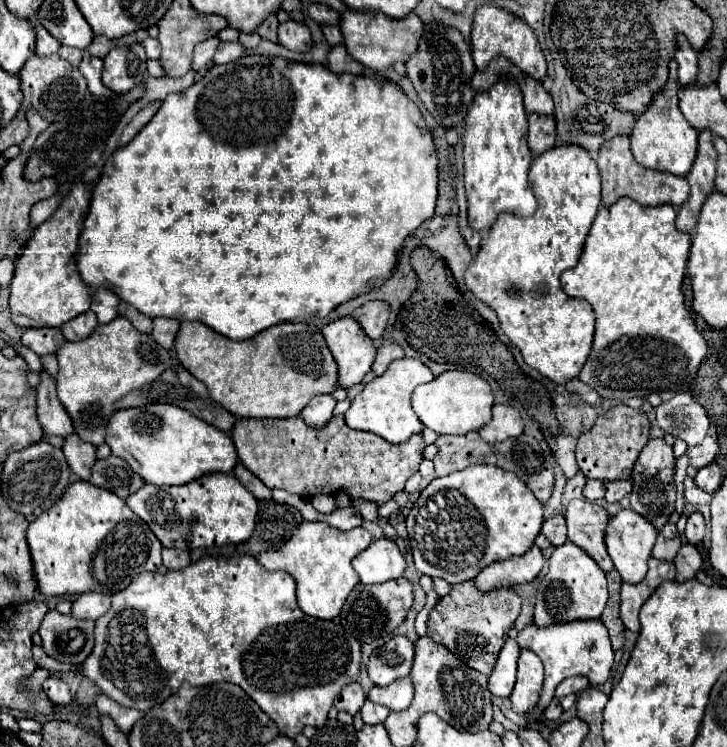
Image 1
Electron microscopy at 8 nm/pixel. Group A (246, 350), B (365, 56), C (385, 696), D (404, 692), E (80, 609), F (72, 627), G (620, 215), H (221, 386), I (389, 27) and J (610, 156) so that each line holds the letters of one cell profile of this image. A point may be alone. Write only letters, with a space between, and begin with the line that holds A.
A H
B I
C D
E
F
G
J

